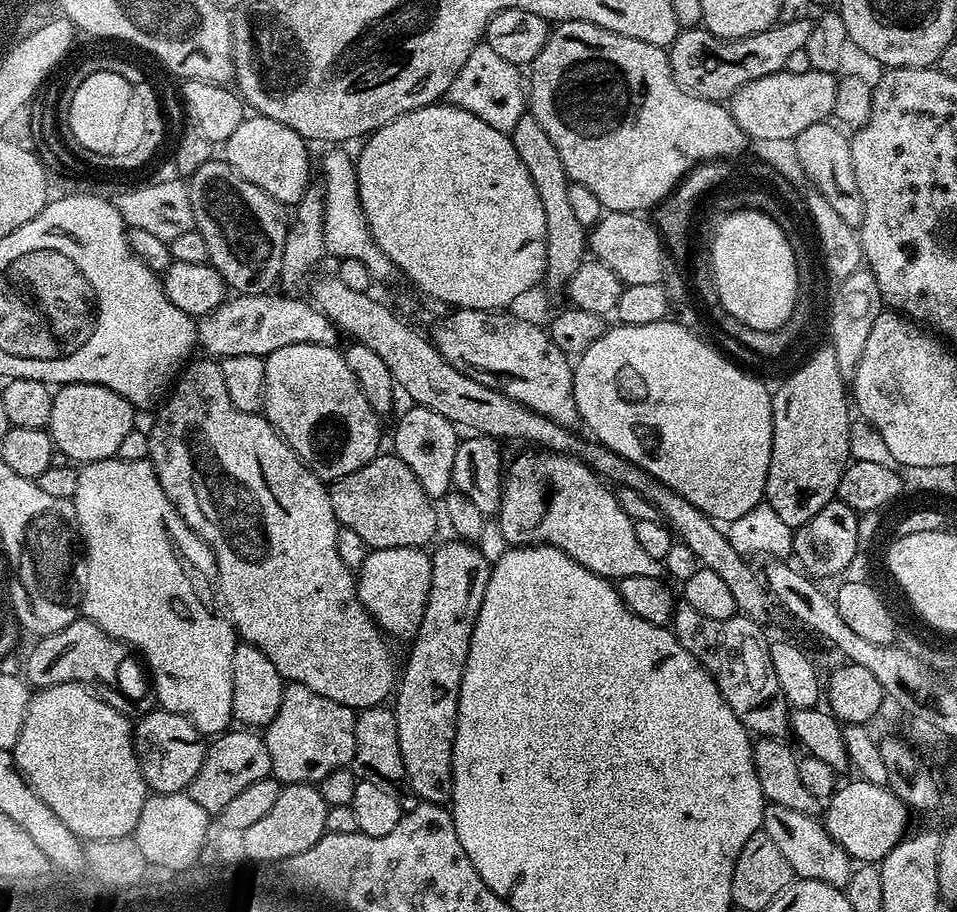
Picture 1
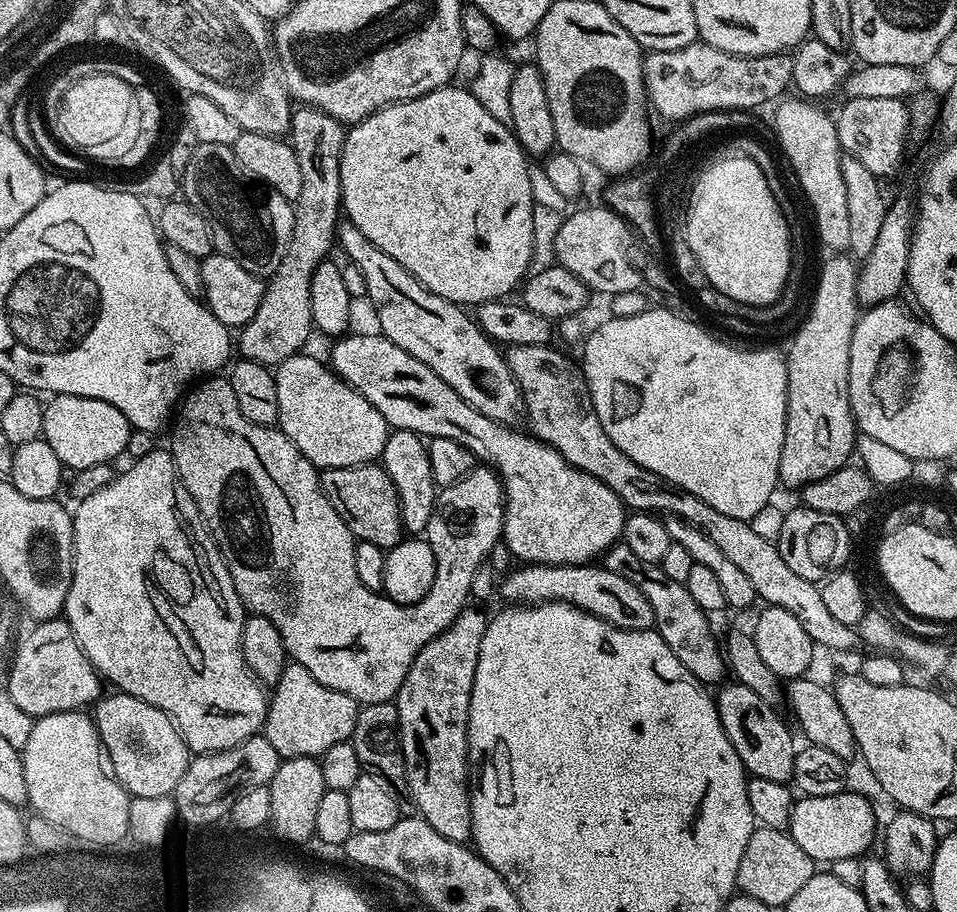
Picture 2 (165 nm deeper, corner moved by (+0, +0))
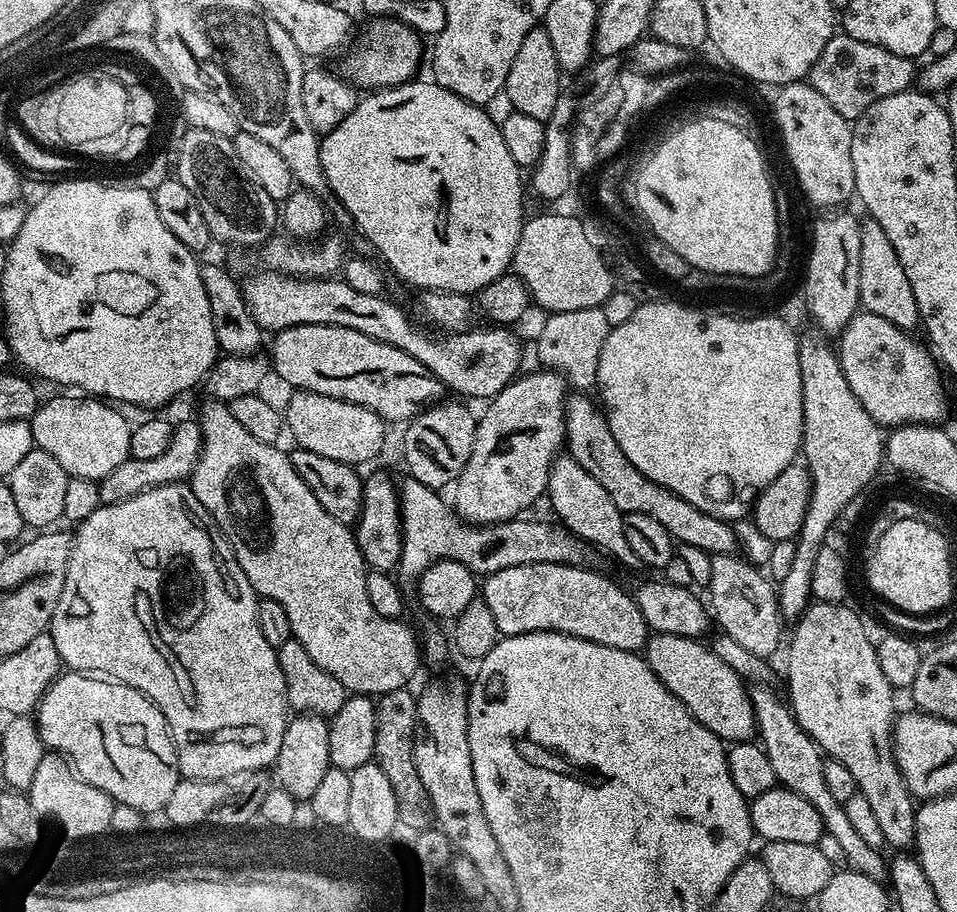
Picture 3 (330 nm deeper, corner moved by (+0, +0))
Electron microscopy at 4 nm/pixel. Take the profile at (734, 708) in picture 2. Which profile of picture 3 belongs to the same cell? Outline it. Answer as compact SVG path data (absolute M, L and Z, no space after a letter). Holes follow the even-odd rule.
M656 634L646 645L646 659L652 675L664 683L664 688L684 703L694 719L721 740L739 742L752 740L757 735L752 698L745 681L722 662L707 643L690 636Z

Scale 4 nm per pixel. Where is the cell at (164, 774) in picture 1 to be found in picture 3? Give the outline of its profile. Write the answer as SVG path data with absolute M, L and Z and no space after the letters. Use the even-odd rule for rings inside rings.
M68 670L57 676L55 682L45 690L34 713L34 719L45 749L67 758L77 776L81 776L87 784L112 797L117 805L134 807L140 813L149 814L149 812L159 813L170 802L170 794L174 794L174 786L178 786L178 782L182 778L180 768L176 765L176 760L172 760L172 744L168 744L168 736L164 736L164 720L160 720L160 716L156 716L156 708L152 708L152 703L144 704L144 700L140 700L140 696L136 696L136 692L128 692L128 688L112 688L112 684L96 684L96 674Z

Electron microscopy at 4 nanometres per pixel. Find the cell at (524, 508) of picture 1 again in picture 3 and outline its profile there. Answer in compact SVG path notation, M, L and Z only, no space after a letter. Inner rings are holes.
M290 326L275 333L273 340L276 341L270 351L270 364L275 375L277 372L289 384L289 389L361 404L363 408L379 414L385 422L407 423L419 415L423 408L437 403L443 397L441 394L444 394L441 381L417 359L386 342L366 338L366 334L358 334L358 330L346 330L342 326Z

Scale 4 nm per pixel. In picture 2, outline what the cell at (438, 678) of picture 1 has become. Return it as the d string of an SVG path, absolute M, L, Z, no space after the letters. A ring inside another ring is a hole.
M469 606L450 622L442 634L435 636L410 666L402 686L394 697L400 723L400 745L406 762L410 800L416 803L415 811L442 838L450 838L459 844L468 844L472 838L472 797L470 795L470 769L468 767L468 715L474 686L474 674L478 670L478 650L482 650L482 634L486 634L489 622L476 606Z

